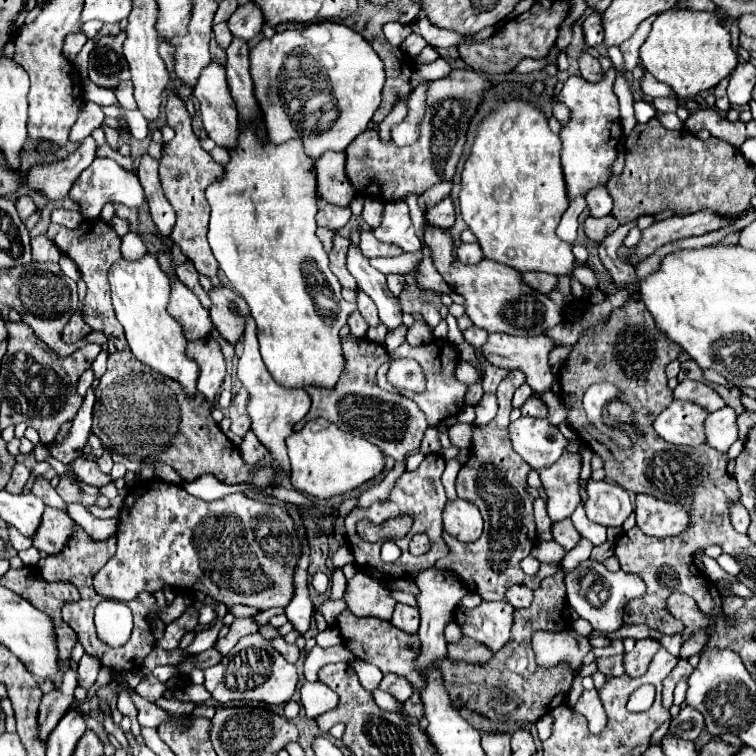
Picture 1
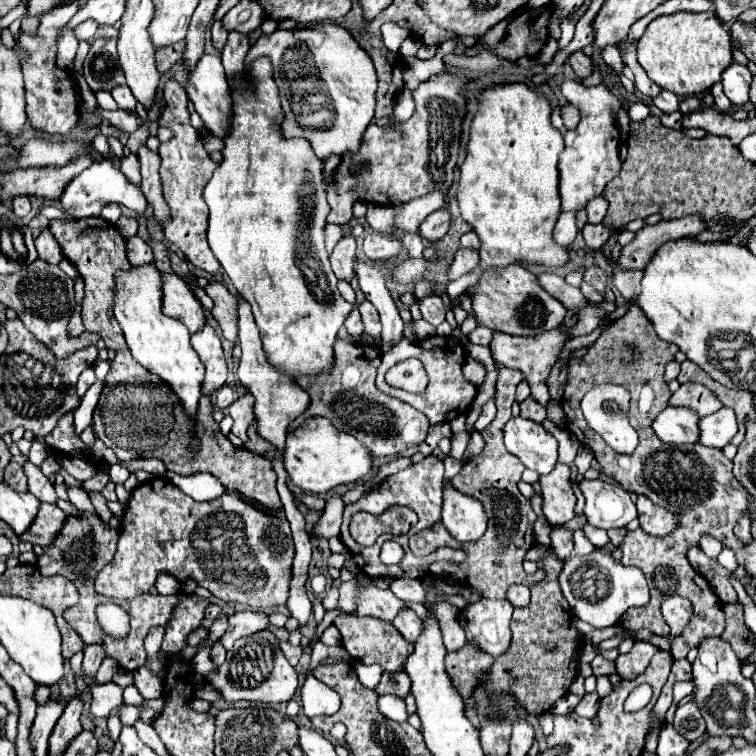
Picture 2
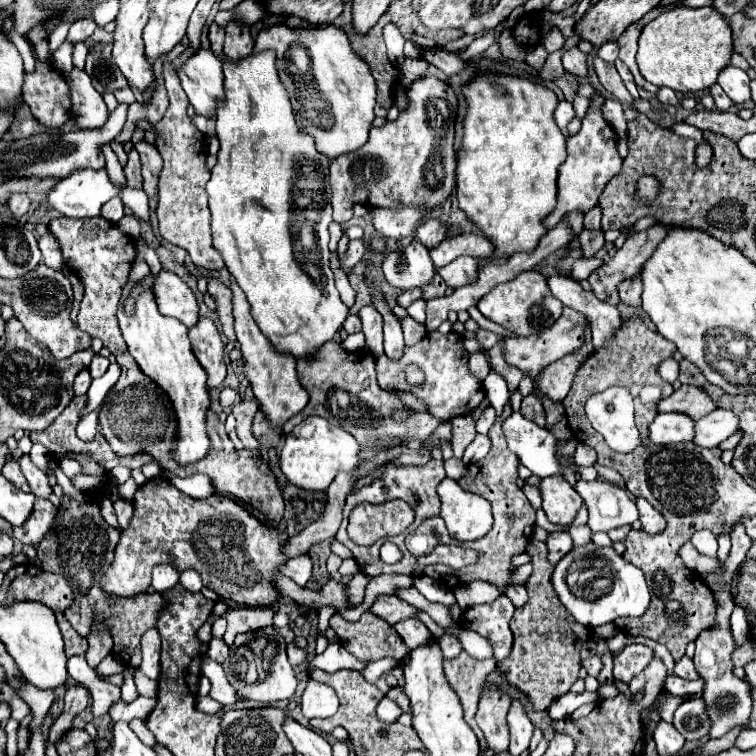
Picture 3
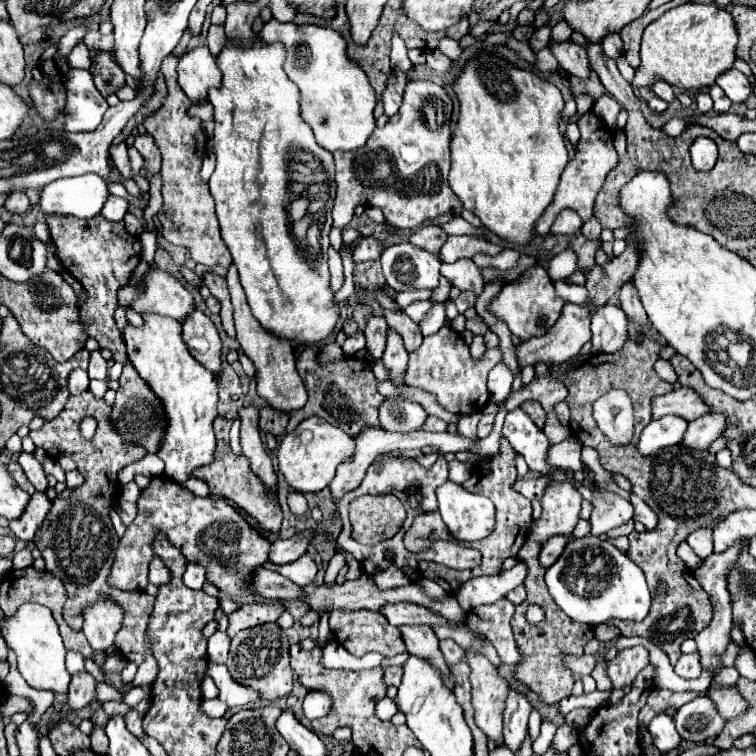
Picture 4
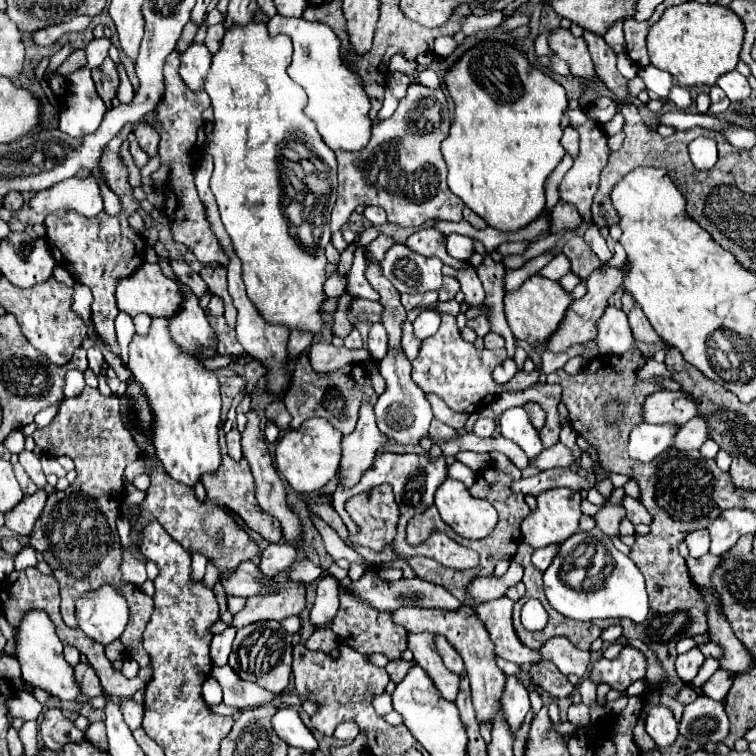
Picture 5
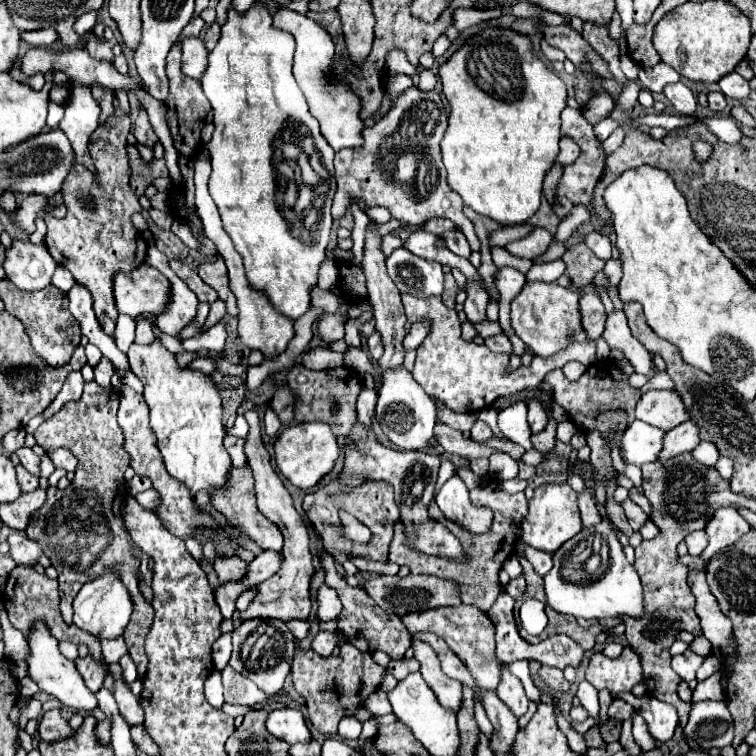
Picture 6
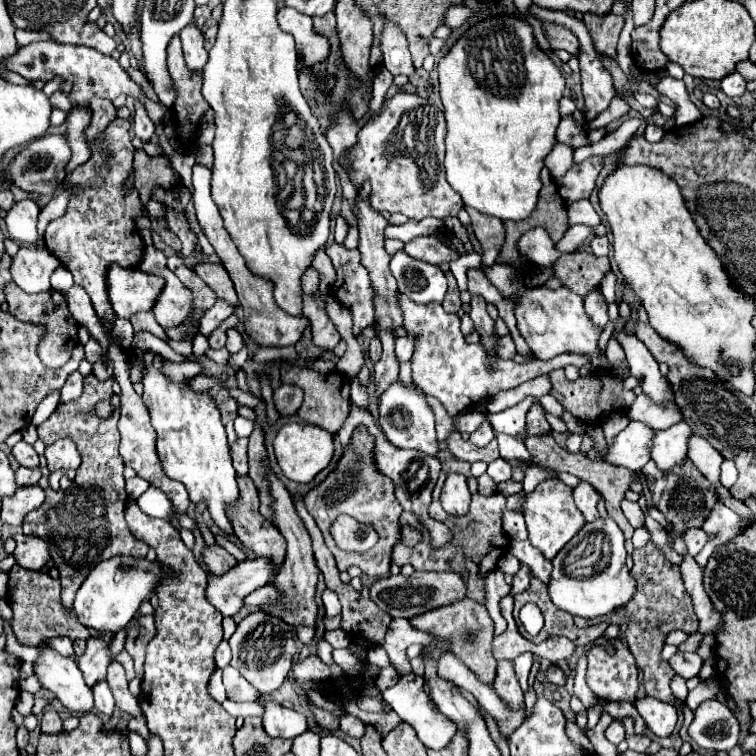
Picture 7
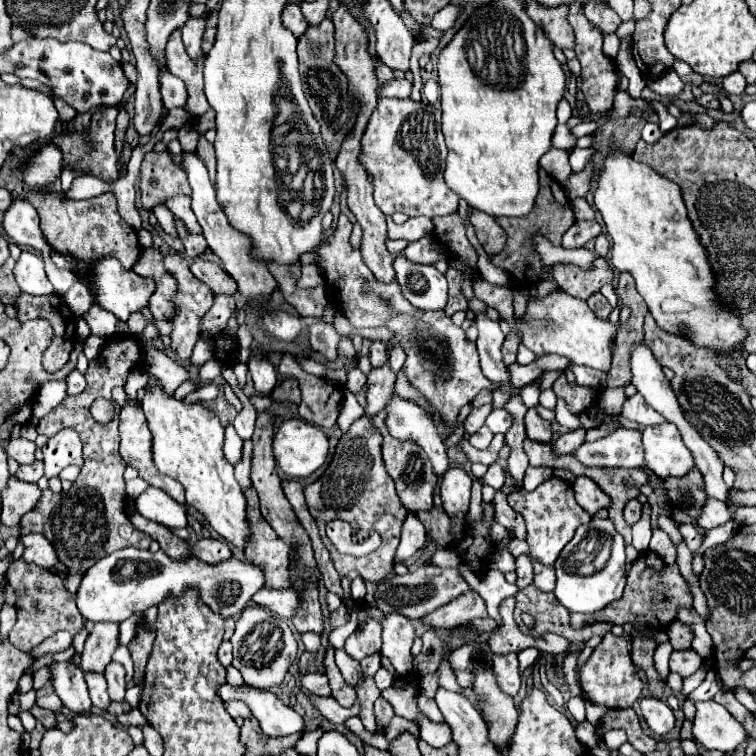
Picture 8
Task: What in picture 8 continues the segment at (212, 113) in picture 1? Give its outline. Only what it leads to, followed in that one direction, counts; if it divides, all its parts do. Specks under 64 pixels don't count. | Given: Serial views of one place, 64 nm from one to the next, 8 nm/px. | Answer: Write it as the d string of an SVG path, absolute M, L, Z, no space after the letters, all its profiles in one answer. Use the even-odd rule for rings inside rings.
M200 16L200 18L190 18L188 24L184 24L184 28L180 30L182 32L182 42L186 46L186 52L192 60L200 60L204 58L204 52L202 52L202 34L204 34L204 18L206 16Z

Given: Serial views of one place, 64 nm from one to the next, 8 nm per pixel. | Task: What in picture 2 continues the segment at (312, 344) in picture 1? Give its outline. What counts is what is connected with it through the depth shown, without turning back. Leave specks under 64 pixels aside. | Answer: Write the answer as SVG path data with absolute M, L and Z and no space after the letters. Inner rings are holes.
M266 58L256 60L250 74L256 82L256 92L250 82L246 82L240 92L232 92L234 116L230 134L224 138L224 160L204 188L204 202L210 208L208 244L226 276L232 280L236 292L252 306L268 362L292 380L298 380L300 376L328 374L334 366L332 348L336 334L354 306L340 296L336 286L338 280L330 268L328 252L324 248L322 230L328 214L326 184L322 180L324 162L312 156L308 140L280 136L278 128L282 122L282 108L278 86L272 78L272 62ZM304 198L312 198L314 204L306 206ZM308 254L312 256L312 266L304 272L304 258L308 258Z

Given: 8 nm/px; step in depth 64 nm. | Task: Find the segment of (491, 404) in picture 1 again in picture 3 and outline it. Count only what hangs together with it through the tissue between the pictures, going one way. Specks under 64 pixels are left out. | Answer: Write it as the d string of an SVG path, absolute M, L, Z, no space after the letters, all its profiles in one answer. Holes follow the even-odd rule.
M488 406L488 408L482 412L482 416L478 418L478 422L476 422L476 432L486 434L486 432L490 430L490 426L494 424L494 420L496 420L496 410L494 410L492 406Z

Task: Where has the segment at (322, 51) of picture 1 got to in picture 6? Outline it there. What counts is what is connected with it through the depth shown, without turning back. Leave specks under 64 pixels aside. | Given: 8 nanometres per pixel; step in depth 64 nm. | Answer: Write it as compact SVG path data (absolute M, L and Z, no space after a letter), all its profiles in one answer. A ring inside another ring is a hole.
M278 8L278 12L272 18L274 28L286 30L296 38L296 56L294 56L294 78L302 92L308 98L310 114L320 122L320 132L326 138L326 142L332 146L336 152L342 148L360 148L364 144L362 130L364 130L364 120L360 118L362 110L362 100L352 92L346 80L340 80L336 76L334 68L334 40L328 34L324 26L318 22L290 12L286 8Z

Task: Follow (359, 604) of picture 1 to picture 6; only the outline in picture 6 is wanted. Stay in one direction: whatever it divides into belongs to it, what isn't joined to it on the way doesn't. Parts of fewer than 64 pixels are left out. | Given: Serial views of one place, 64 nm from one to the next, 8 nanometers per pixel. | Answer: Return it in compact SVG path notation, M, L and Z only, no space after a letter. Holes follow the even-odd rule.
M454 606L454 608L434 608L434 610L420 610L420 612L408 612L404 616L400 616L400 620L404 622L404 626L408 628L410 634L416 632L434 632L440 638L446 640L446 644L450 646L450 650L466 664L466 668L470 670L474 684L480 692L496 692L498 684L500 684L500 664L498 658L494 654L494 628L490 618L478 610L476 606Z

